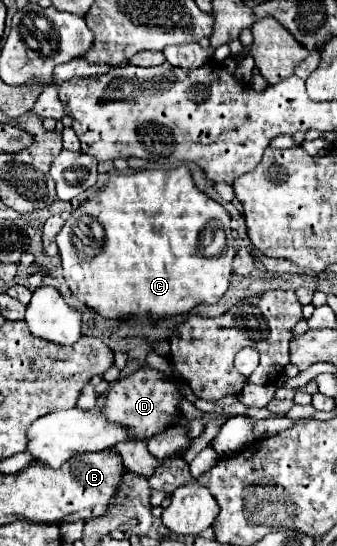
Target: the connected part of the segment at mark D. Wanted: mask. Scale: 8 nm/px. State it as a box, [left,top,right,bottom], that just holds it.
[105,367,183,439]

